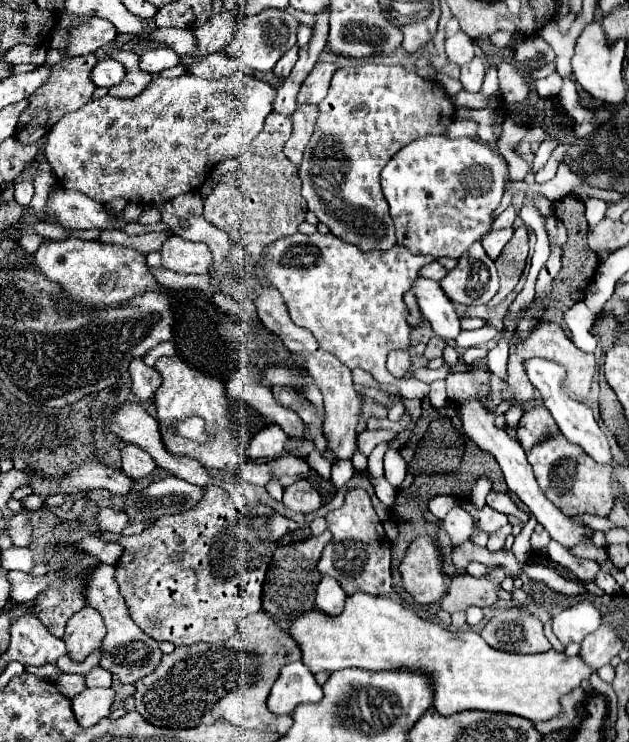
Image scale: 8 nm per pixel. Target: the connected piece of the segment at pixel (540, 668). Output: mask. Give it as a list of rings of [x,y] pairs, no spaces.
[[[355,593],[347,597],[345,611],[337,617],[319,613],[317,609],[297,617],[289,625],[289,635],[299,643],[303,651],[303,663],[313,671],[337,671],[347,667],[367,669],[367,671],[391,671],[391,669],[411,669],[421,671],[431,679],[433,687],[433,709],[443,717],[455,715],[459,711],[479,709],[493,713],[511,713],[533,723],[557,717],[561,707],[559,699],[571,689],[579,687],[581,681],[589,679],[593,673],[589,665],[579,657],[567,657],[565,653],[545,651],[539,655],[513,655],[489,647],[475,631],[447,631],[431,621],[423,621],[413,611],[405,609],[401,603],[387,597],[373,597],[367,593]]]

